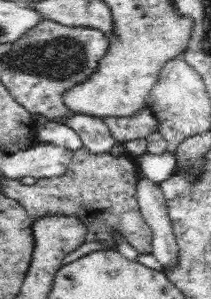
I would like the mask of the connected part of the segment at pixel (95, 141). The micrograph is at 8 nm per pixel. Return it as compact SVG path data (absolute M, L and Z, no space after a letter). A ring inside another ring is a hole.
M75 114L66 120L60 120L60 122L74 129L83 140L82 148L92 154L106 154L114 148L115 141L112 133L101 118Z

